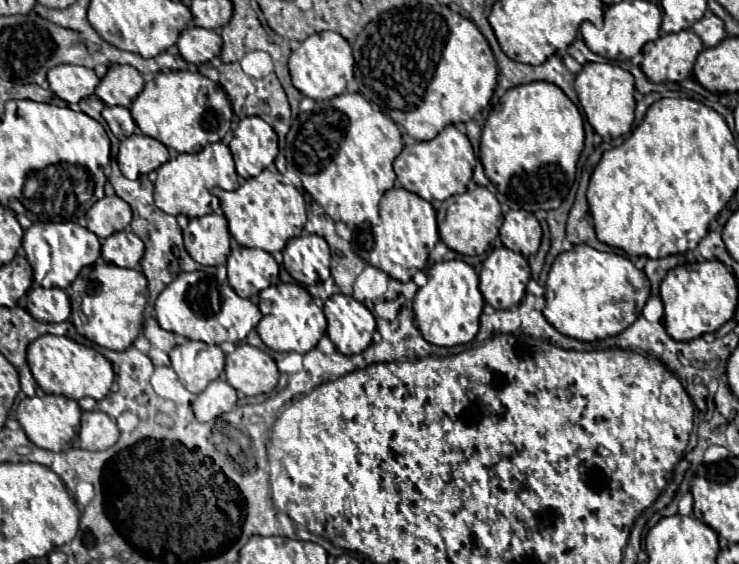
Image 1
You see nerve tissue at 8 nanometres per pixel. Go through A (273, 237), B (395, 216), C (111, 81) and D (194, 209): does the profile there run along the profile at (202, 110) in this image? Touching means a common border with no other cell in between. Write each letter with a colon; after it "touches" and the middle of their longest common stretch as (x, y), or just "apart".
A: apart
B: apart
C: touches (138, 94)
D: touches (200, 150)

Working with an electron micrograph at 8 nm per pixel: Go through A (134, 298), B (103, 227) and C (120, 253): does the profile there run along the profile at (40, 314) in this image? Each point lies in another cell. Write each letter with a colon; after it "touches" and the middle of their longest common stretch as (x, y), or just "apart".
A: touches (70, 305)
B: apart
C: apart

